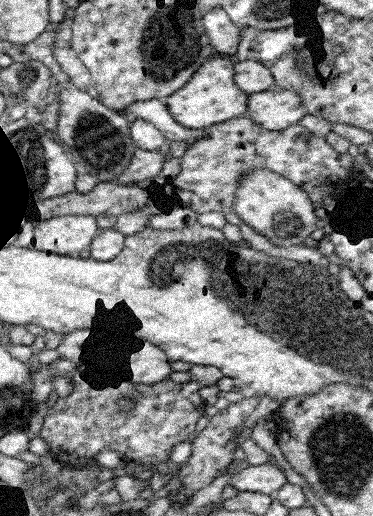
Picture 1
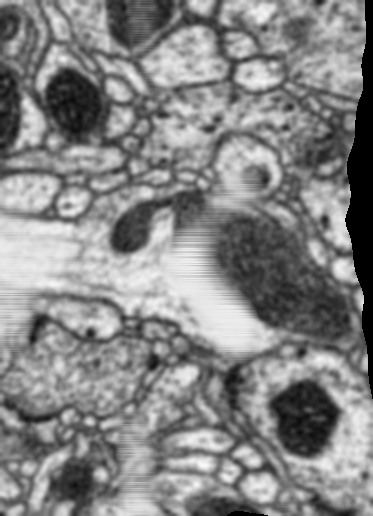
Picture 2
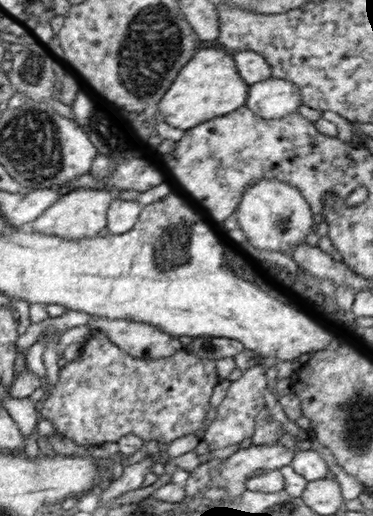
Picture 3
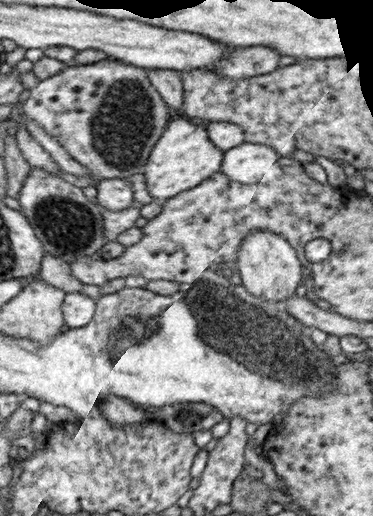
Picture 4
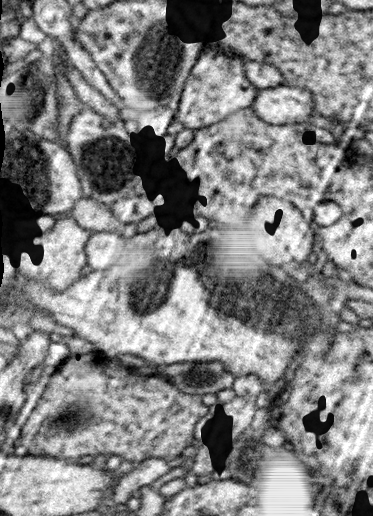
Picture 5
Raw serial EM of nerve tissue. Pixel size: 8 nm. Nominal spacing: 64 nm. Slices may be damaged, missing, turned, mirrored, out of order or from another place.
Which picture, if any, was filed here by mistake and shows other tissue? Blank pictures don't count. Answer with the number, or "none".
none

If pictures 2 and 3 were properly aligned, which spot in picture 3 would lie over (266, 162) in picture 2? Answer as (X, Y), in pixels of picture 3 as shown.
(292, 199)

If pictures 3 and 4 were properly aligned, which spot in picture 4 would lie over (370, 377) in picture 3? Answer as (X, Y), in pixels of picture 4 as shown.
(335, 446)

